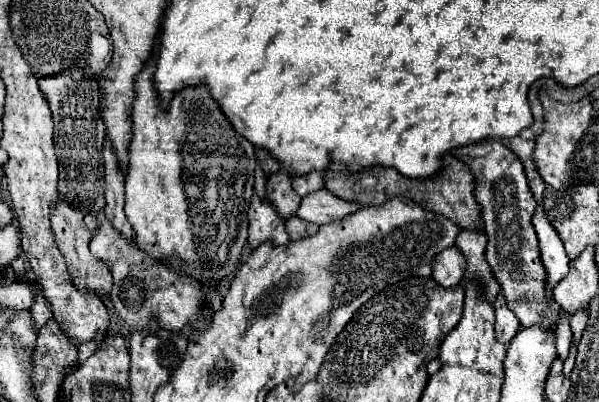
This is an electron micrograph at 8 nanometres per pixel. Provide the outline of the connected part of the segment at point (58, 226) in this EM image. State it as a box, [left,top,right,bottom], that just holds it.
[53,201,111,295]

